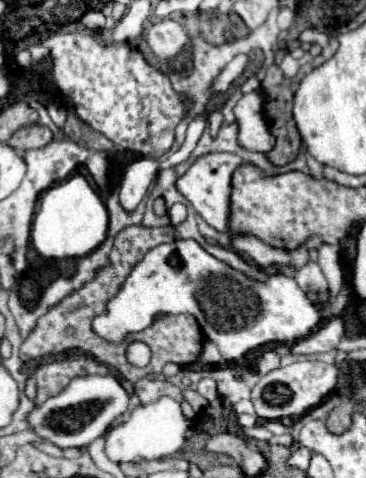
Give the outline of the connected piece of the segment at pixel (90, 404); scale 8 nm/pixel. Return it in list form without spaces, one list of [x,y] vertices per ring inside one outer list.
[[[86,375],[86,377],[76,377],[62,393],[34,407],[34,411],[28,415],[28,421],[42,439],[58,447],[88,447],[108,429],[108,425],[116,417],[126,413],[128,401],[130,397],[116,377]]]

